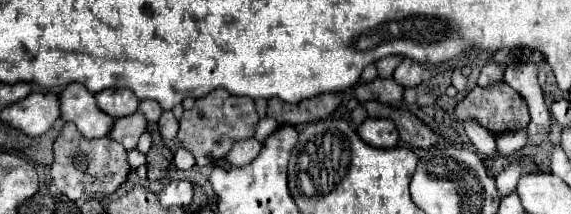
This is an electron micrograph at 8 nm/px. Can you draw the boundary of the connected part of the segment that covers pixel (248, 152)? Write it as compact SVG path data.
M246 139L246 141L236 141L234 147L230 149L230 153L226 155L226 159L234 165L234 167L244 167L248 165L252 159L258 157L262 149L262 143L256 139Z

